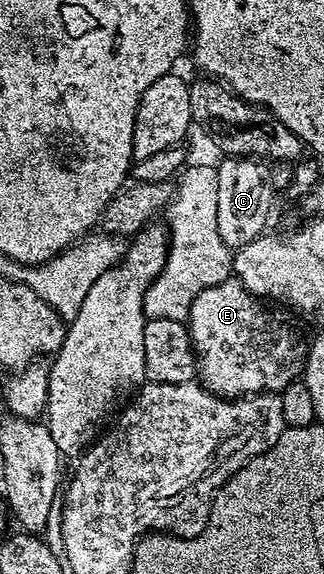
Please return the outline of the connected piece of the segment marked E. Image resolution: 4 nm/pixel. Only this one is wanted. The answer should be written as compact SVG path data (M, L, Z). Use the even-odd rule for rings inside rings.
M236 277L220 281L196 297L188 326L194 343L196 375L207 391L224 399L281 393L301 376L307 344L266 307Z

